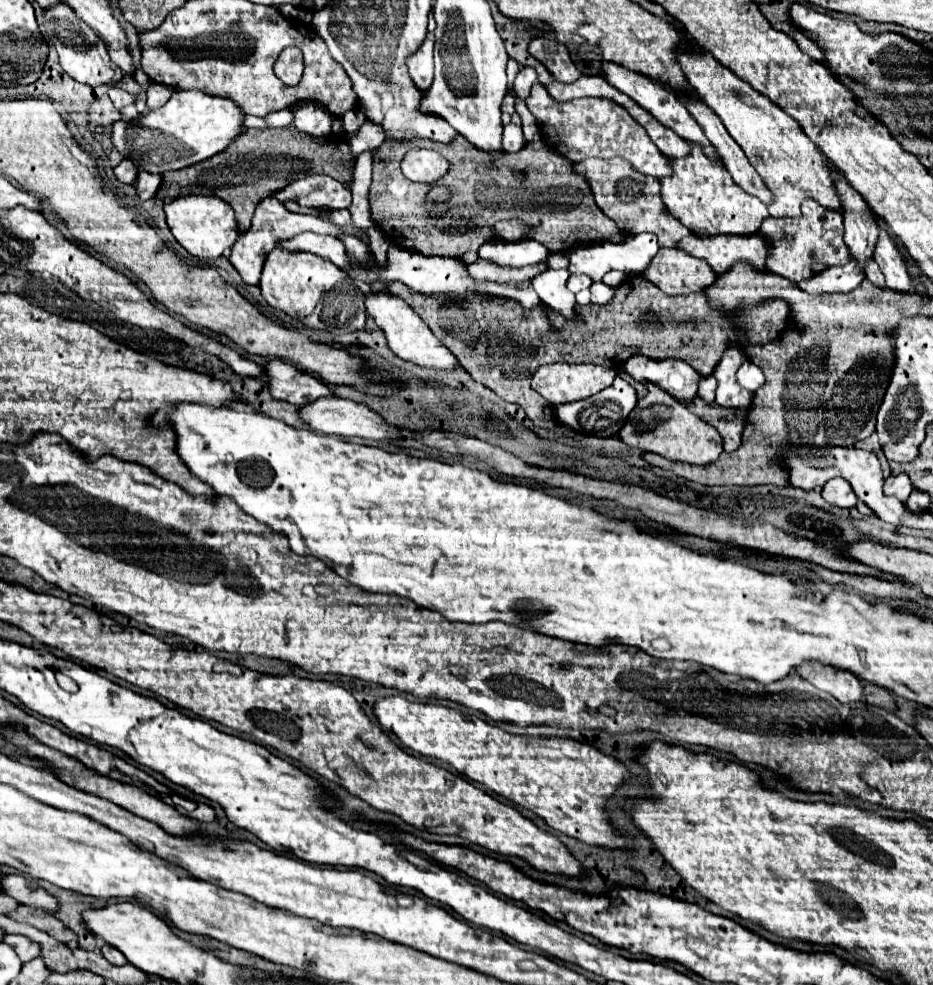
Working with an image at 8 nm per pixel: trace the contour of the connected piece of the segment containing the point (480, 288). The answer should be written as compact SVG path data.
M391 245L389 251L387 251L387 259L389 259L389 265L387 269L385 267L379 267L375 263L375 267L371 267L367 273L365 269L359 271L357 275L351 275L355 286L362 289L362 285L369 285L377 279L382 281L401 281L409 286L411 289L417 292L425 293L425 295L435 295L435 293L453 293L457 295L461 301L467 297L467 293L487 293L487 295L503 295L503 299L515 299L523 311L531 313L535 311L539 305L541 305L541 299L539 295L535 295L535 291L529 289L513 289L513 287L503 287L503 285L497 285L497 283L473 283L469 277L467 277L467 265L461 263L459 259L451 259L451 257L439 257L421 255L417 251L411 251L411 249L403 249L403 247L397 247L397 245Z

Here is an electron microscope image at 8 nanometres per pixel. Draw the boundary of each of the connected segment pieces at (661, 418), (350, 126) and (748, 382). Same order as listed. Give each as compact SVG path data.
M651 387L649 395L645 399L639 399L637 407L631 411L627 423L617 435L629 447L635 447L639 451L651 451L669 461L683 461L691 465L713 463L723 453L723 441L715 427L699 419L683 403L671 399L671 395L657 387Z
M349 110L343 114L344 129L349 134L355 133L365 120L366 117L360 110Z
M745 361L736 373L737 383L747 391L757 391L765 383L765 375L757 365L751 361Z

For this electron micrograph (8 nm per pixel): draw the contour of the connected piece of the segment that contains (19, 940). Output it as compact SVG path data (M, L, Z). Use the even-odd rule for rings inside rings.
M5 935L3 937L3 943L11 945L15 949L15 953L19 955L21 961L31 961L31 959L39 957L39 945L35 945L27 937L21 937L21 935Z

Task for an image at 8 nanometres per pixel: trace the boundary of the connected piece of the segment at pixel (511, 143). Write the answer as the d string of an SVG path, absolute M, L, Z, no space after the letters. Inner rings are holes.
M515 113L511 117L511 123L505 125L503 147L505 147L505 151L519 151L523 145L525 145L525 139L523 139L523 131L521 131L521 117Z

